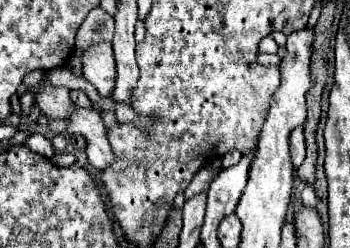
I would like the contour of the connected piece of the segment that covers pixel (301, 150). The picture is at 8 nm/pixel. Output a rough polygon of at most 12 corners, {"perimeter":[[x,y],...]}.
{"perimeter":[[302,127],[290,135],[290,151],[294,167],[300,167],[306,157]]}

